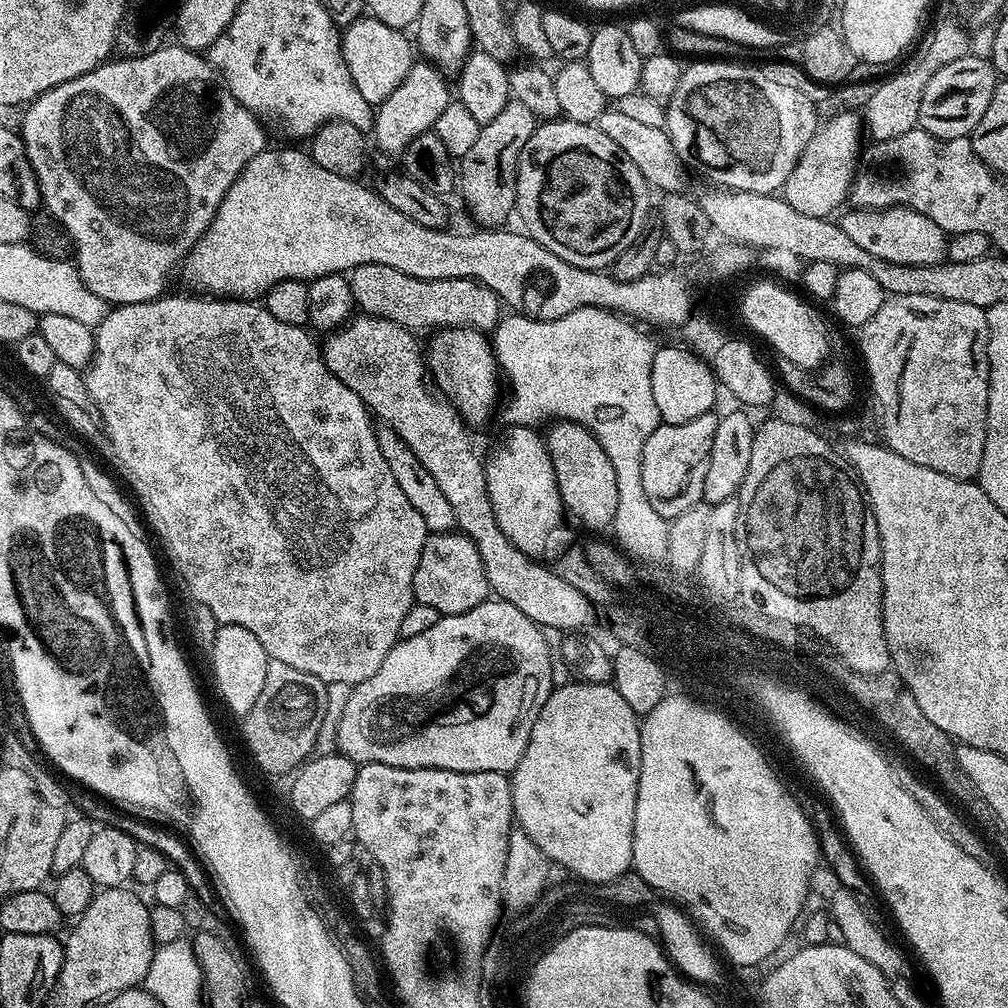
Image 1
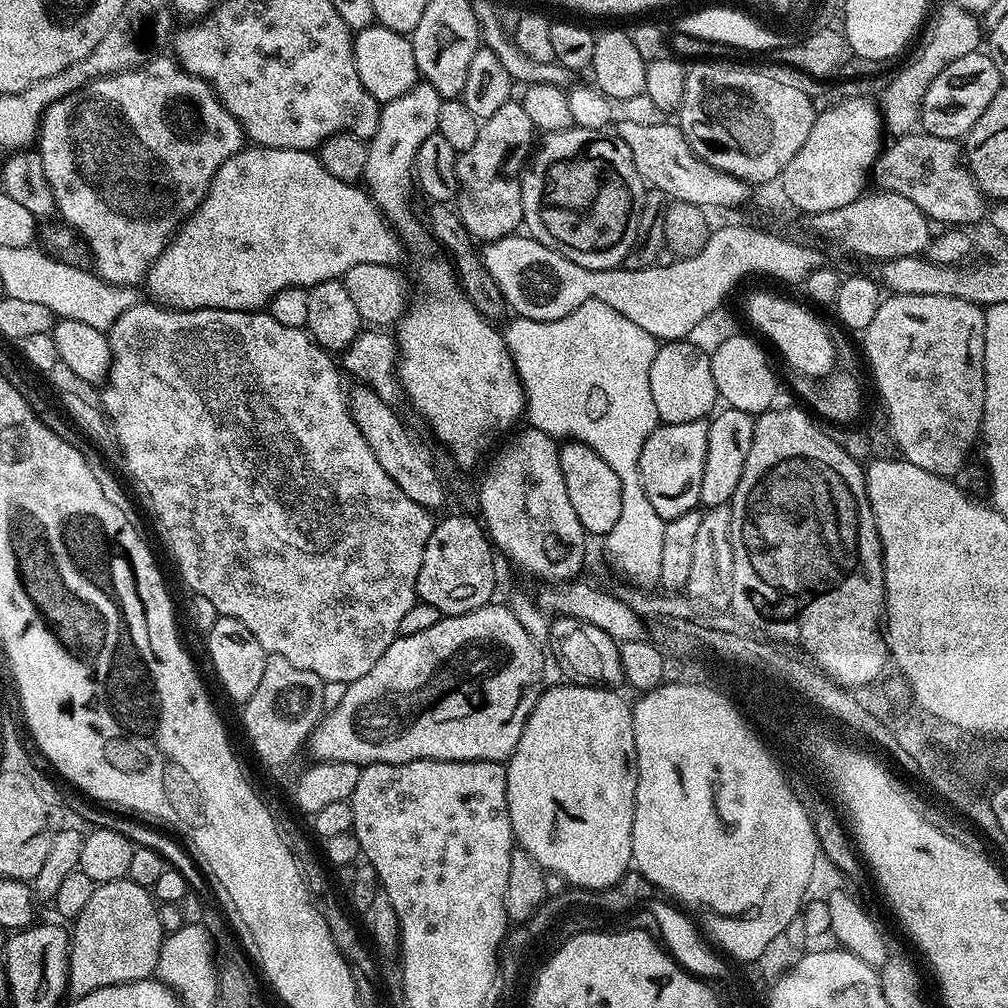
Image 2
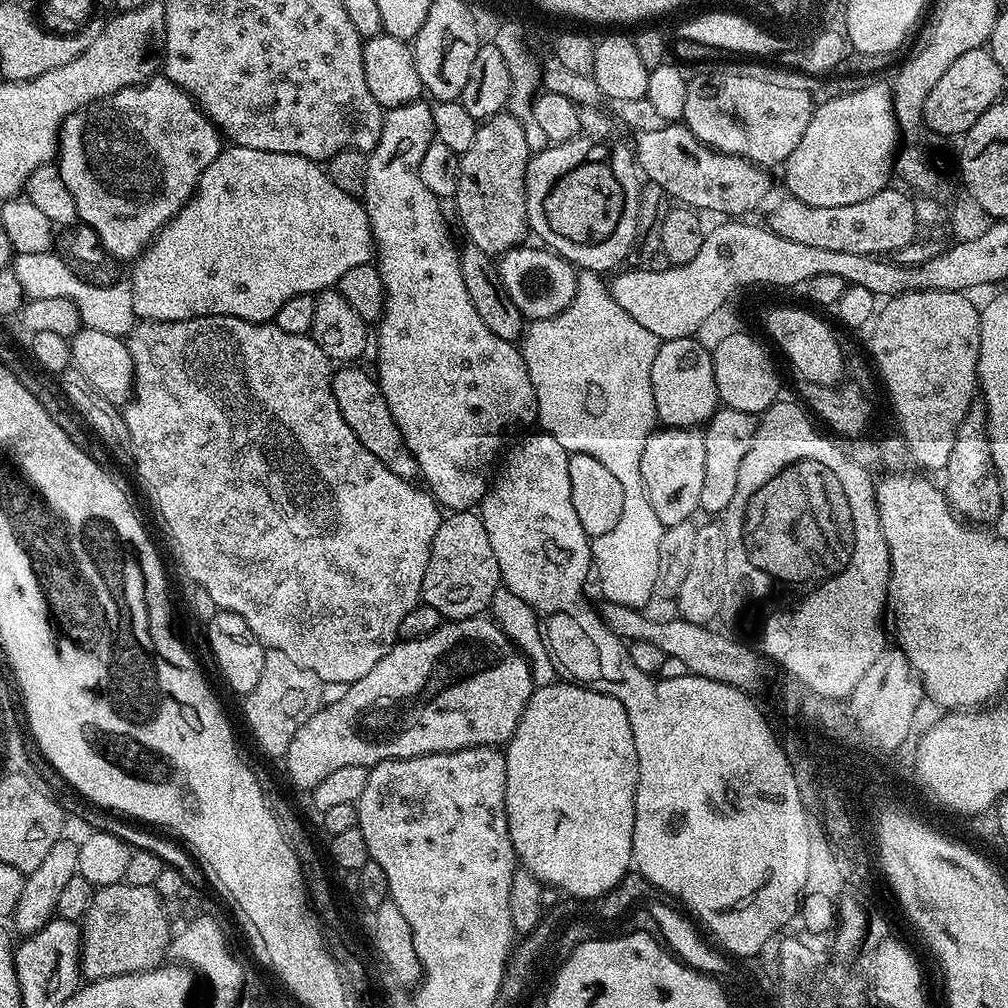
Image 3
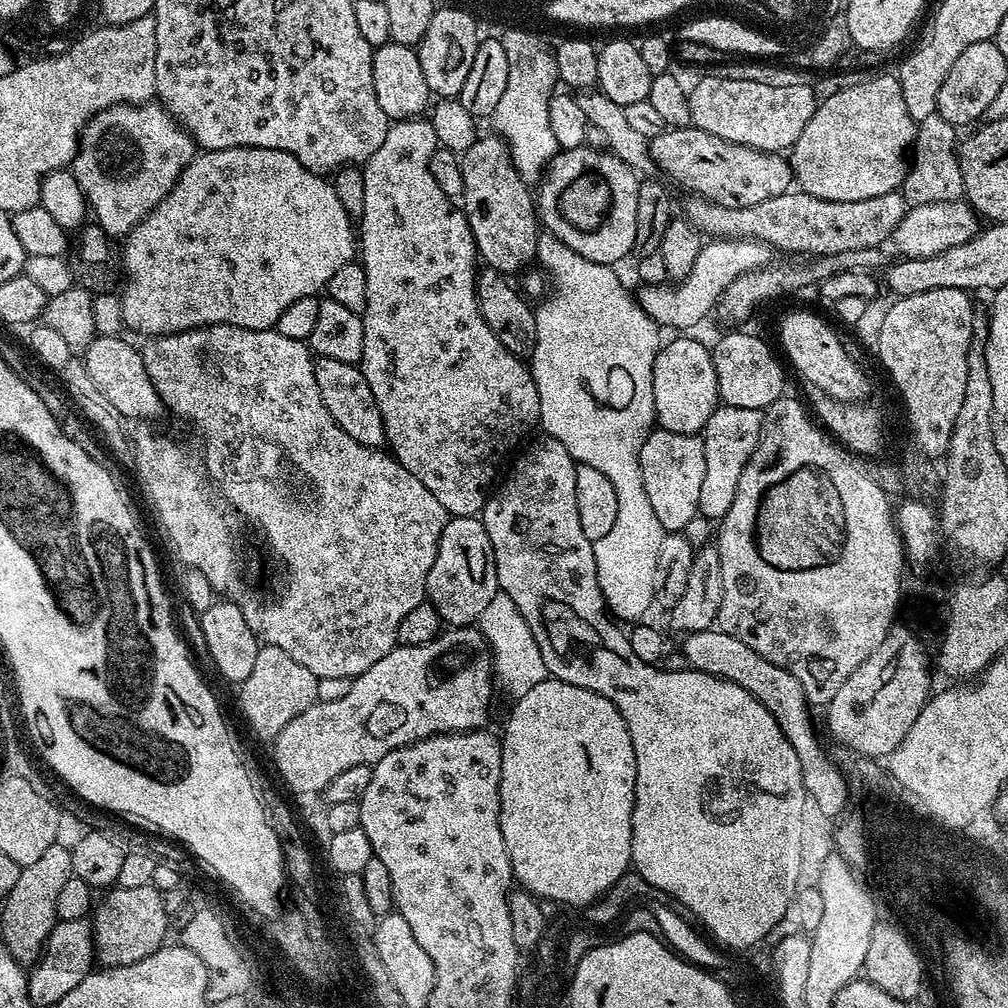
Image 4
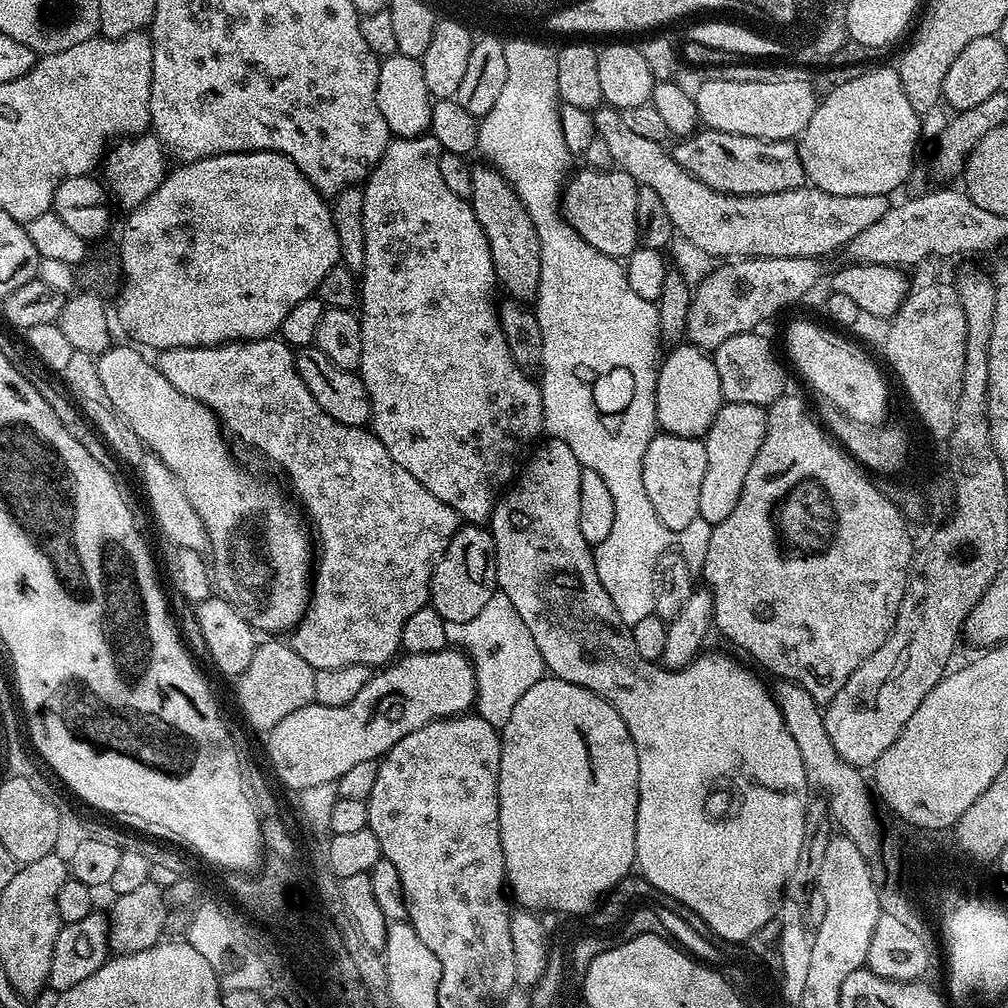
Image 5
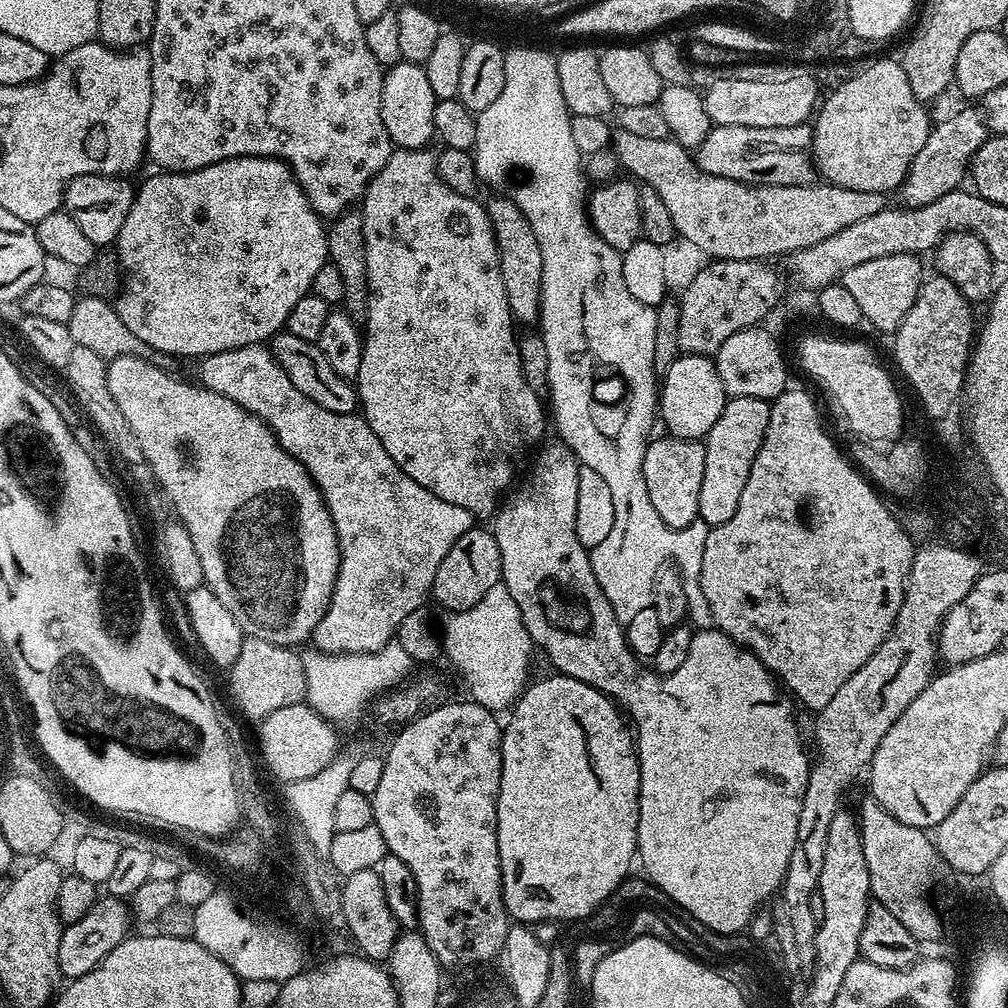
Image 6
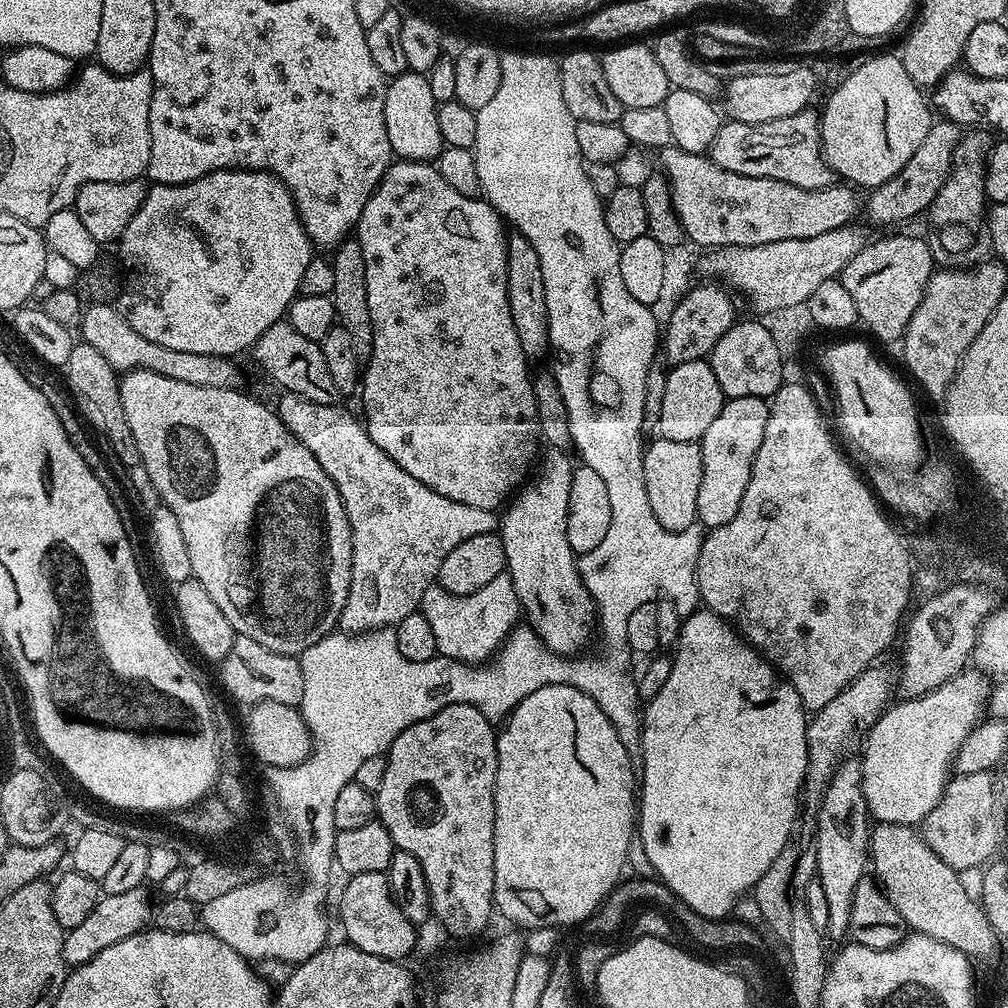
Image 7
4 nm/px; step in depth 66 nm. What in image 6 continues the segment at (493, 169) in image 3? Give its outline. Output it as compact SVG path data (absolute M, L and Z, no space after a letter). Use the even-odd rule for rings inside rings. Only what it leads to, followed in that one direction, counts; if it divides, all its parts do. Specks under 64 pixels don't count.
M500 194L497 200L487 201L488 217L494 230L494 238L498 246L498 258L502 270L502 290L506 290L506 302L510 306L510 314L517 325L532 326L539 321L540 303L542 302L542 246L538 238L534 238L534 230L530 230L530 222L526 222L526 214L514 206L507 196Z

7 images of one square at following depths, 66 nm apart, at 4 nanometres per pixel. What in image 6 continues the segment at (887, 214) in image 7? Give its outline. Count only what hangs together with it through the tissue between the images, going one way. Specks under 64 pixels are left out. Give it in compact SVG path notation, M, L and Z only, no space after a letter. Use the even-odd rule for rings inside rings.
M979 107L976 108L964 108L961 112L952 112L945 120L940 120L937 124L935 121L931 125L926 142L922 145L922 150L914 154L914 162L902 185L903 203L907 207L926 206L942 198L942 194L957 191L963 185L960 184L963 180L965 183L970 172L972 155L990 135L985 113Z

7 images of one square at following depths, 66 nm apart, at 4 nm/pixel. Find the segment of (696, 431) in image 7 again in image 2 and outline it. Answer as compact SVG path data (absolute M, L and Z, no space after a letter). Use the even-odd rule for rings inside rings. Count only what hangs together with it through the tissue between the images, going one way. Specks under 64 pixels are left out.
M687 339L661 343L657 347L654 362L650 366L650 395L654 398L654 410L658 410L661 421L665 424L705 419L718 404L714 373L710 371L710 355L690 344Z

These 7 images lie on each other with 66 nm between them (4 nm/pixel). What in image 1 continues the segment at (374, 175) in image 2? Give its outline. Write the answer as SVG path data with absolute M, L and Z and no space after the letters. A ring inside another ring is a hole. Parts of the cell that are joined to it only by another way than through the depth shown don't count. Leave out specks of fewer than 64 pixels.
M427 62L413 63L410 74L402 78L402 86L390 94L374 112L374 133L376 144L384 152L403 153L404 147L418 134L433 131L436 127L438 114L446 110L450 102L448 84L445 73L441 72L434 64Z

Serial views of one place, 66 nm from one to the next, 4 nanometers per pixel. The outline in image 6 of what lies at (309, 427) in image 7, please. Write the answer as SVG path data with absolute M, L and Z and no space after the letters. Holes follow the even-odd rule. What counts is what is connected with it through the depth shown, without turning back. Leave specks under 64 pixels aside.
M251 344L234 350L203 357L199 361L199 383L242 406L245 412L258 417L268 425L276 440L312 476L324 495L326 506L340 543L340 569L334 582L332 601L312 633L311 643L321 652L377 652L393 643L398 626L402 626L413 610L425 607L432 591L434 574L442 566L442 558L450 554L450 546L474 527L470 510L454 506L454 502L442 502L438 494L430 494L414 478L410 478L386 454L382 442L370 430L363 415L347 412L334 414L318 402L306 398L276 361L271 347Z

